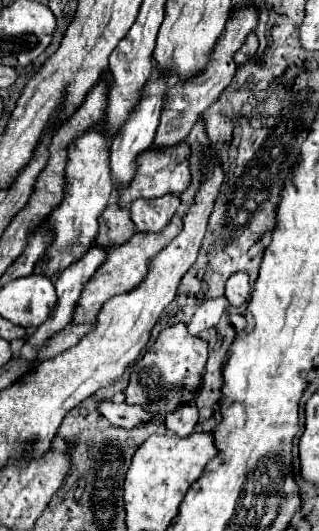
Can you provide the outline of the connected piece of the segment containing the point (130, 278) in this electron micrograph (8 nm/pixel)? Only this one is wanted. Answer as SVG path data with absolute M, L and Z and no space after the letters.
M175 215L163 231L159 231L159 233L141 233L139 231L127 243L117 245L113 251L109 251L103 265L95 271L93 279L89 279L89 283L85 285L85 291L81 293L81 299L77 301L77 315L73 315L73 323L69 323L69 327L65 327L65 331L61 331L61 335L53 335L53 343L49 343L49 347L45 347L45 351L41 351L41 359L51 359L51 357L63 353L65 349L77 345L79 339L87 331L91 331L91 327L95 325L95 317L107 299L135 289L145 279L149 259L155 257L161 251L161 247L169 245L169 241L181 231L181 223L183 223L181 215Z

